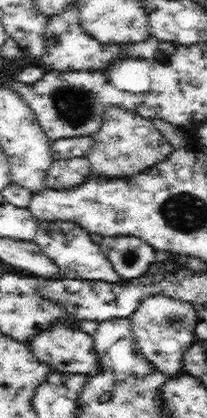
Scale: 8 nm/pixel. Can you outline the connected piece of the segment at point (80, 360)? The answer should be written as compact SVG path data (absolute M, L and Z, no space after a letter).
M70 322L51 326L28 343L32 354L50 365L51 372L78 373L88 377L100 371L93 337Z

